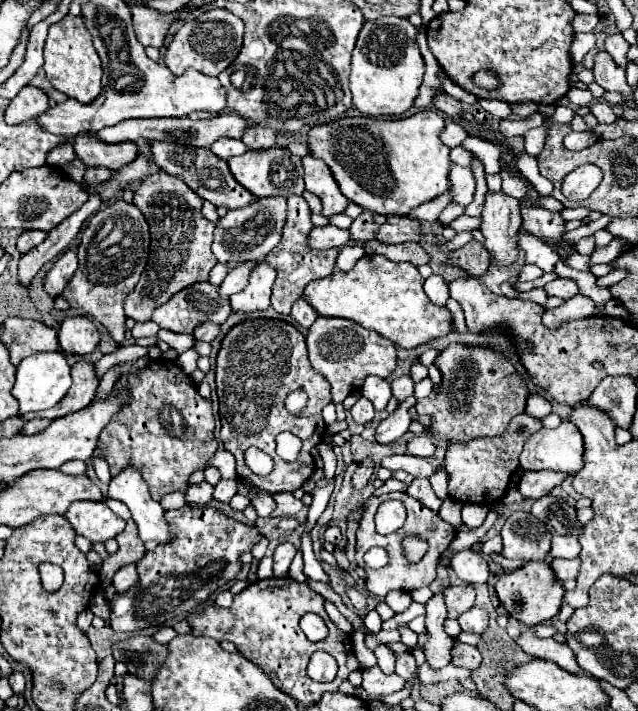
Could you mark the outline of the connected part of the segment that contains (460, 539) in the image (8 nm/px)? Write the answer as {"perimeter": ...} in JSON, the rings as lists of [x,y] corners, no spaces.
{"perimeter":[[[485,520],[483,522],[483,526],[479,526],[479,528],[475,528],[473,532],[457,532],[457,536],[455,536],[455,540],[451,542],[451,548],[453,550],[463,550],[463,548],[471,548],[477,540],[481,540],[483,538],[483,534],[489,530],[493,526],[493,522],[491,520]]]}

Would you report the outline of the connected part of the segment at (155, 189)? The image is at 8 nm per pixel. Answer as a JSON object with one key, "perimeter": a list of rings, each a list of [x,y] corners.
{"perimeter":[[[165,170],[147,176],[139,184],[133,202],[143,212],[149,224],[151,252],[141,280],[137,282],[135,290],[125,298],[125,314],[135,322],[147,322],[151,320],[153,310],[159,304],[165,304],[175,292],[209,278],[211,268],[217,264],[211,252],[215,224],[203,218],[203,200],[195,192],[191,192],[189,186],[183,184],[183,180],[177,180],[177,176],[167,174]]]}

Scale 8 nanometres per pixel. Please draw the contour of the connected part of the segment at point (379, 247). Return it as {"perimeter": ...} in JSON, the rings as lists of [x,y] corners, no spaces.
{"perimeter":[[[369,240],[369,242],[365,244],[365,252],[367,252],[367,254],[383,254],[383,256],[389,258],[389,244],[383,244],[383,242],[379,242],[379,240]]]}

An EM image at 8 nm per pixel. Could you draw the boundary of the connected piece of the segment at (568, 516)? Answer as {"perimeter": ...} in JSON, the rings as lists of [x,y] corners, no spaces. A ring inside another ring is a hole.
{"perimeter":[[[551,494],[535,500],[531,508],[533,516],[545,520],[547,530],[551,532],[551,558],[577,558],[581,552],[579,536],[583,524],[577,520],[577,510],[565,500],[559,500]]]}

